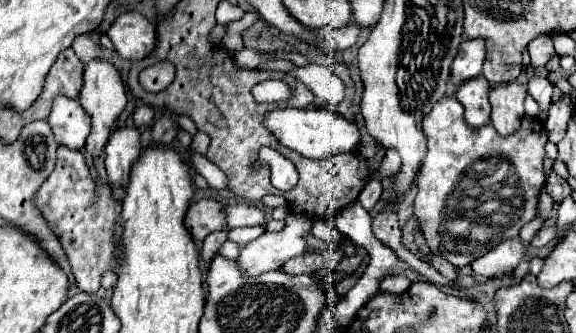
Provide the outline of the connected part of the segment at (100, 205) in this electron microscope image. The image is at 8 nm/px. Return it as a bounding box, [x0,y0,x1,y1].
[33,149,122,293]

